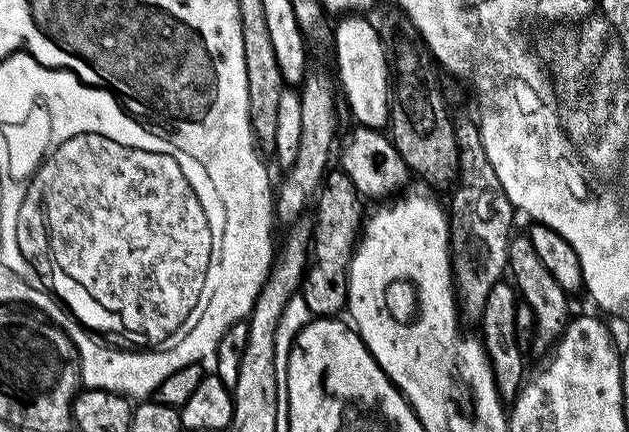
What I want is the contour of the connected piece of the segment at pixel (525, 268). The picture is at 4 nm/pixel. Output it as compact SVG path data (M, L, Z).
M518 232L511 237L508 251L508 274L511 274L509 277L519 293L521 301L525 305L526 302L530 305L530 314L534 317L535 348L549 351L558 342L572 319L571 295L556 282L556 278L544 266L532 246L532 240L525 233Z

